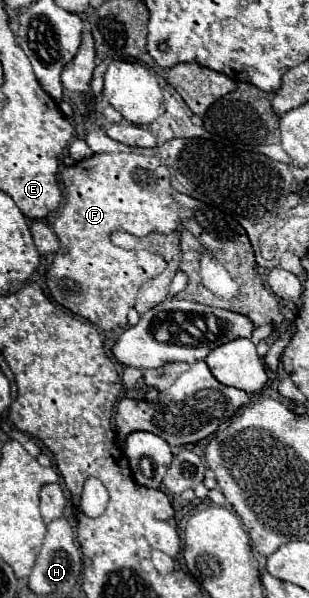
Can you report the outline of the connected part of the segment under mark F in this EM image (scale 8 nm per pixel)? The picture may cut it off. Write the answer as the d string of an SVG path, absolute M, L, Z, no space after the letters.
M134 152L120 154L92 154L86 160L76 162L70 168L62 168L64 206L54 222L54 232L60 240L60 248L54 254L52 266L46 274L46 286L50 296L64 306L96 324L100 330L118 332L128 328L126 314L136 302L138 288L158 276L166 262L148 250L126 250L110 240L112 232L124 230L132 236L146 236L154 230L172 232L178 230L182 240L192 240L192 250L202 254L200 276L202 284L220 298L234 298L238 284L216 262L204 246L188 234L178 216L174 192L170 186L170 172L156 156L142 156Z

